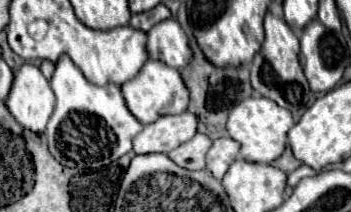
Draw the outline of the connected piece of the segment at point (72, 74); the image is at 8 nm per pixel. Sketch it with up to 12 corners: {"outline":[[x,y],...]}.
{"outline":[[55,63],[51,155],[101,169],[133,149],[143,125],[119,85]]}

